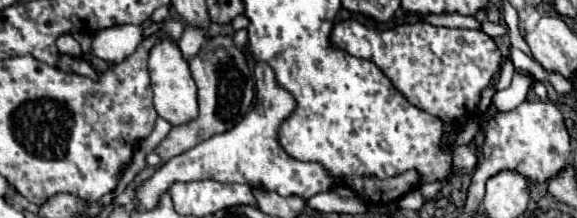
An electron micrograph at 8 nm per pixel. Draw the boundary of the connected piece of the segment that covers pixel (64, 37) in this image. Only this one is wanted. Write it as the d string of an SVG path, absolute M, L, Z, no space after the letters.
M60 34L58 40L56 40L56 46L58 46L58 50L64 52L64 54L70 54L70 56L82 56L80 44L78 44L70 34Z

